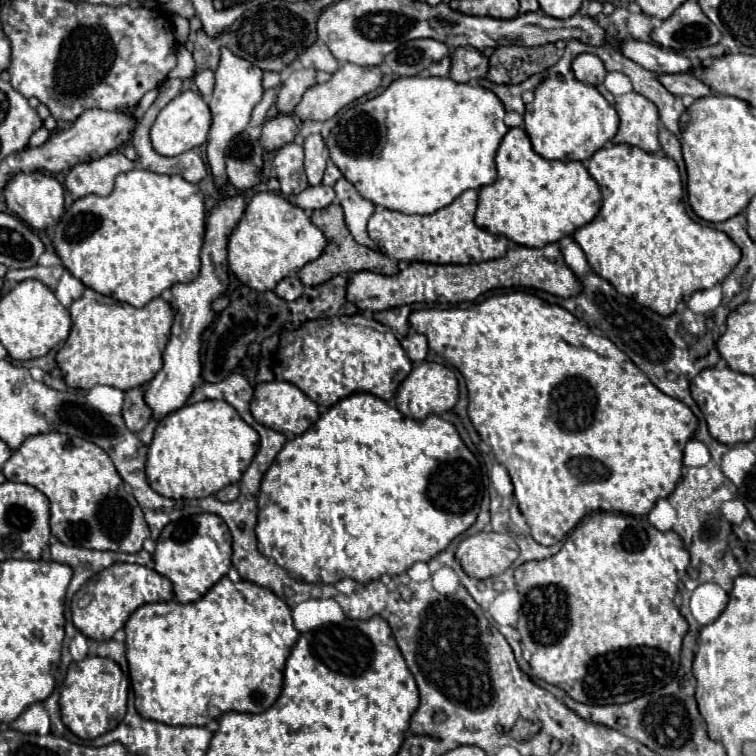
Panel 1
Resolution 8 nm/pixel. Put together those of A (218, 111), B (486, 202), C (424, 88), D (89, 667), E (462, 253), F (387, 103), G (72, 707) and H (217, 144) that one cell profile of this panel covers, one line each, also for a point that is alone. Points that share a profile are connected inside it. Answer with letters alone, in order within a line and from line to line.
A H
B
C F
D G
E

